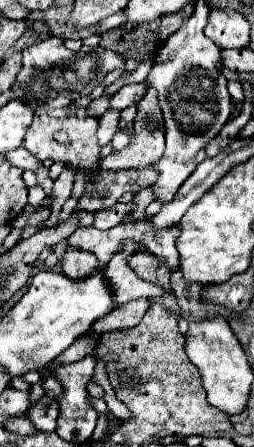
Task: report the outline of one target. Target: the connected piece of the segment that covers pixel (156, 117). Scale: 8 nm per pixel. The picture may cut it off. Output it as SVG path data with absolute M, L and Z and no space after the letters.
M151 87L137 105L131 143L101 159L101 169L131 169L155 165L165 147L165 123L159 109L159 95Z

